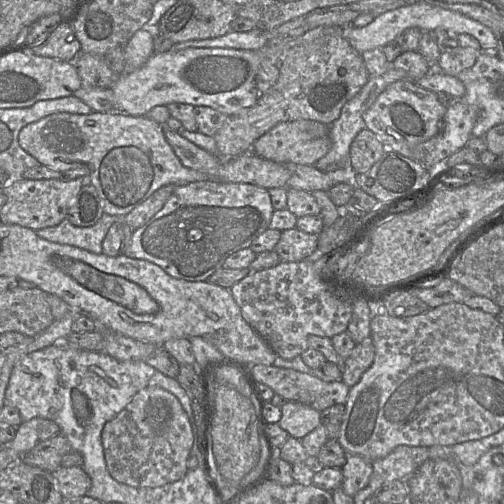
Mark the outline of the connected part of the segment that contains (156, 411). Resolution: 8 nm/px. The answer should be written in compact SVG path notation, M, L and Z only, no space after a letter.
M148 385L104 425L102 444L107 469L113 479L133 487L159 487L181 479L189 470L187 460L193 433L177 397L163 388Z

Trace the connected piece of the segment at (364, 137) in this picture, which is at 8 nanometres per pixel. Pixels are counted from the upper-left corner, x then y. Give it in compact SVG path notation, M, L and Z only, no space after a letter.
M365 127L350 145L351 166L355 173L368 171L384 154L384 145L377 135Z

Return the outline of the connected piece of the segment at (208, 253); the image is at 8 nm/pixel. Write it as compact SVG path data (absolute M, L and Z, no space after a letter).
M198 181L176 187L163 208L146 224L133 231L123 254L130 258L148 260L170 276L187 281L207 281L233 253L249 248L255 238L269 228L274 208L266 188L220 181Z

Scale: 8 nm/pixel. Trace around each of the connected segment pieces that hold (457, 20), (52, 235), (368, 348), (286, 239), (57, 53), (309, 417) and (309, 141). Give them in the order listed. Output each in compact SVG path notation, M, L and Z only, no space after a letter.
M418 1L413 4L405 5L391 11L384 12L374 18L374 20L364 27L348 26L343 29L343 36L348 40L351 46L359 53L375 48L383 48L404 31L410 28L418 28L421 31L431 32L437 28L445 29L448 35L456 39L457 34L465 33L474 36L480 43L483 51L495 52L497 48L497 39L491 29L482 23L473 20L459 12L445 9L438 5Z
M104 213L98 220L98 222L96 222L93 226L89 227L74 226L69 222L67 218L65 218L58 225L42 228L40 230L37 230L36 233L39 237L46 239L50 242L71 245L95 254L99 254L102 253L102 243L109 228L118 218L124 217L115 217Z
M371 337L355 345L351 354L342 363L342 381L352 387L359 382L364 372L373 363L375 348Z
M293 228L281 232L274 251L282 262L300 262L307 259L316 250L317 245L318 235Z
M63 23L56 27L44 43L29 51L37 56L74 62L81 53L81 45L74 33L73 26Z
M286 401L281 407L279 426L290 436L301 440L320 423L320 412L308 405L295 401Z
M306 119L281 122L258 138L252 145L251 151L257 156L277 163L314 165L332 146L328 127L321 122Z

